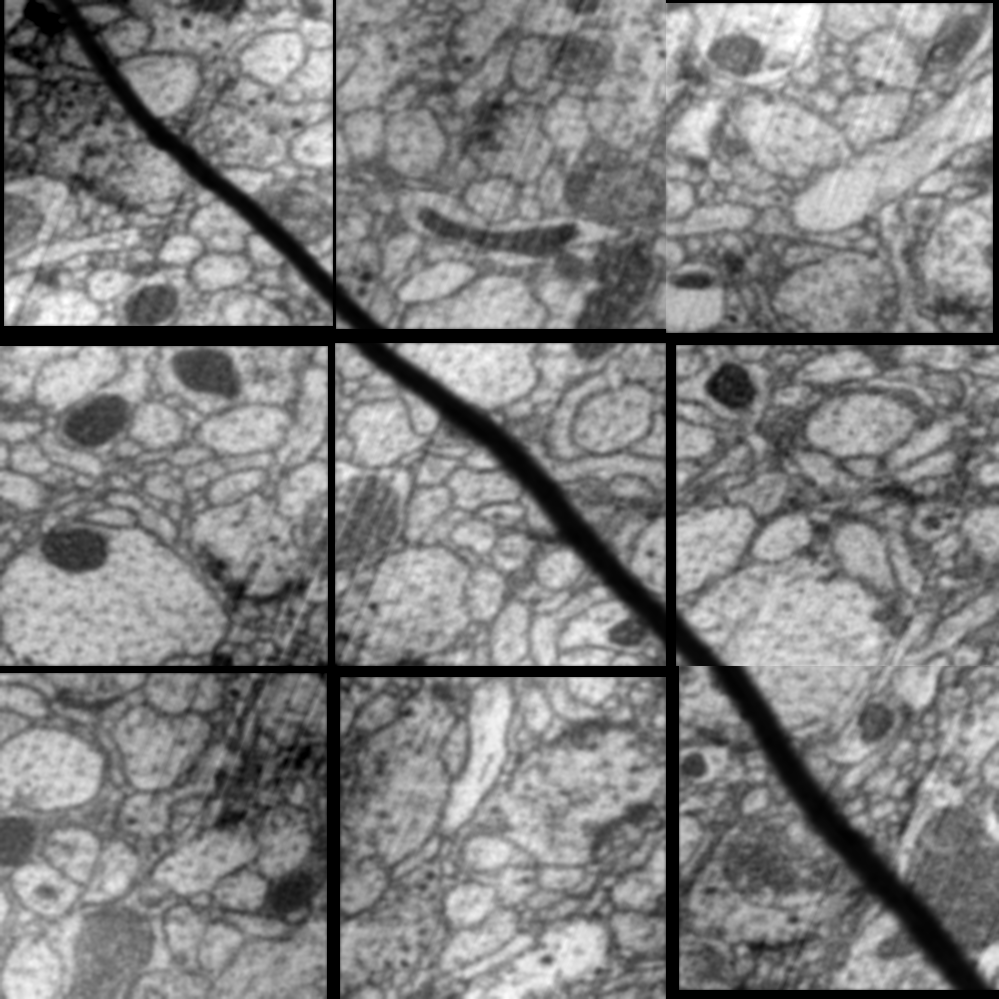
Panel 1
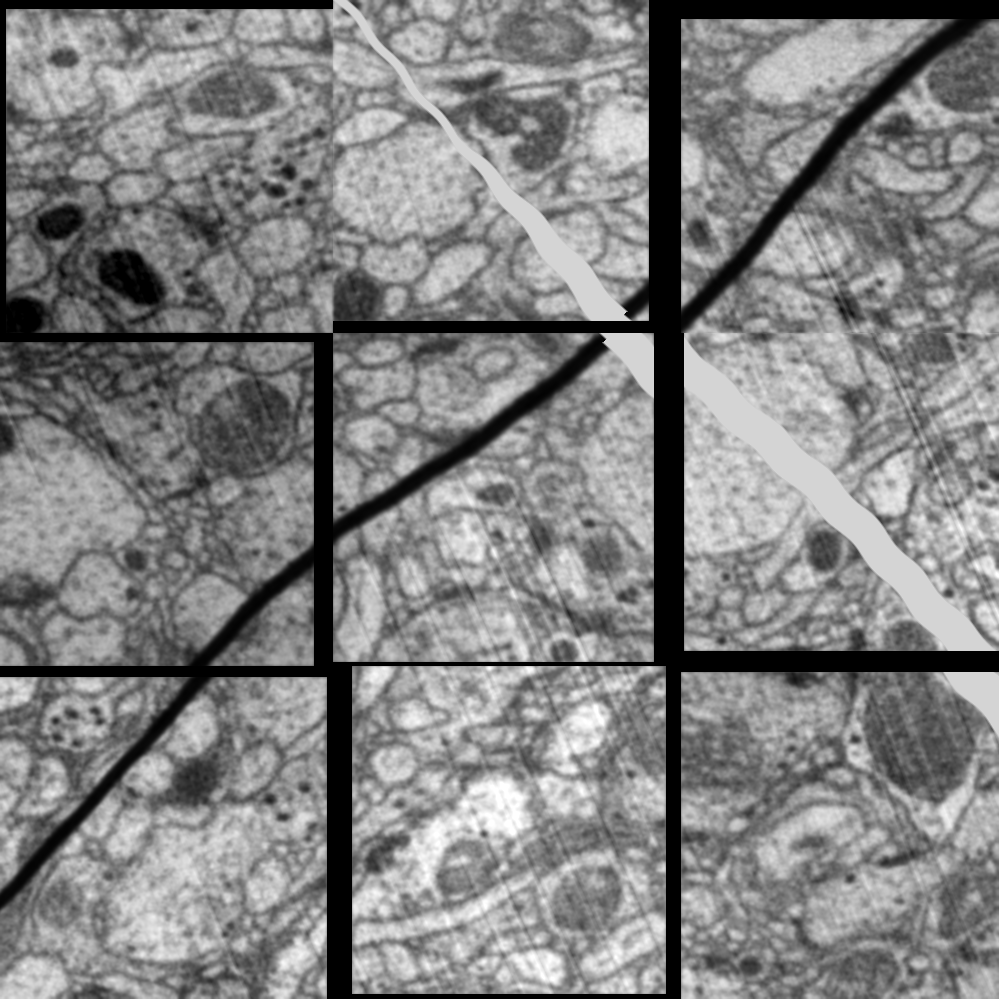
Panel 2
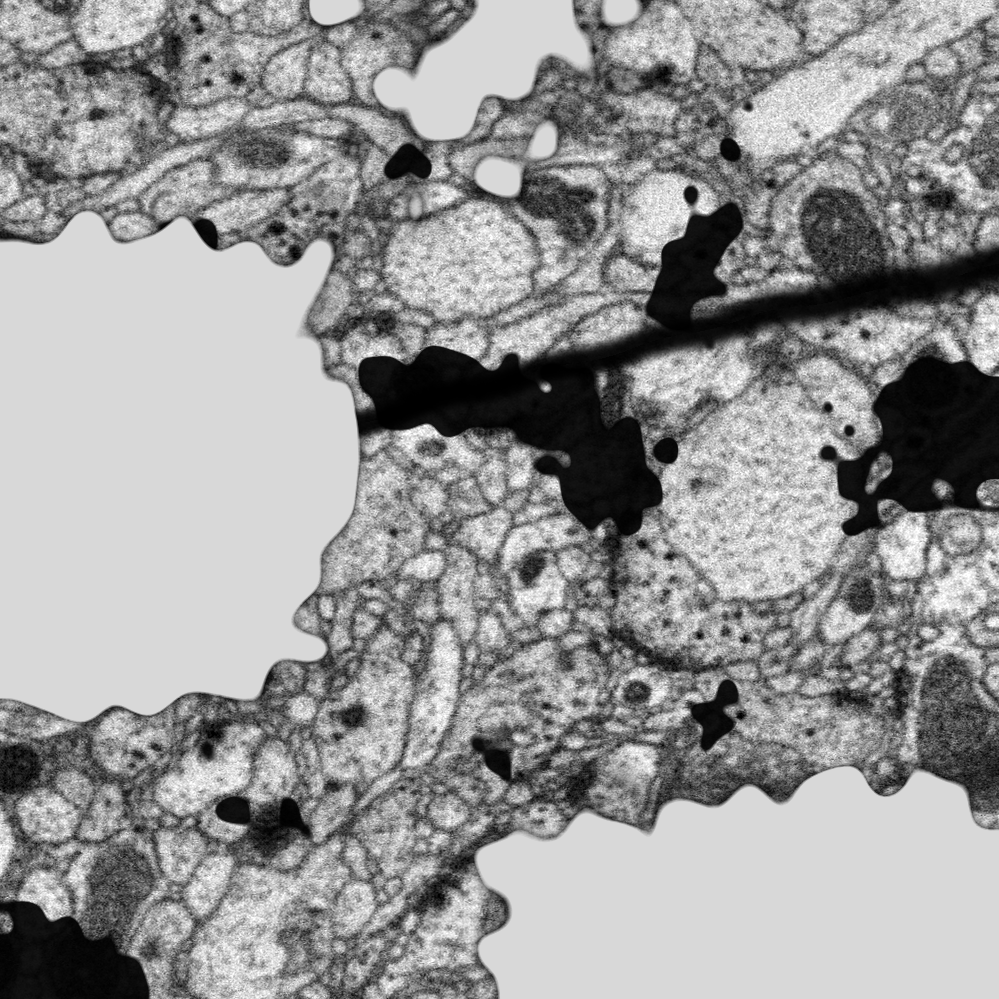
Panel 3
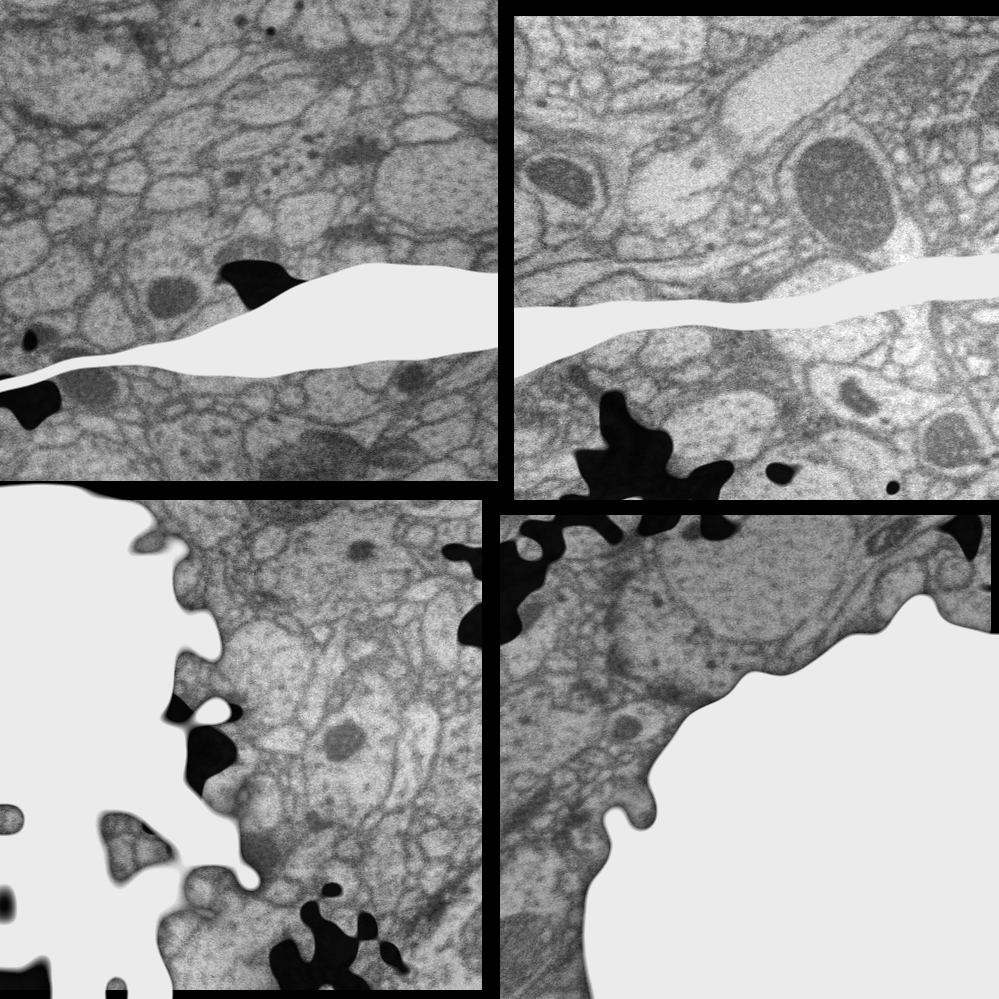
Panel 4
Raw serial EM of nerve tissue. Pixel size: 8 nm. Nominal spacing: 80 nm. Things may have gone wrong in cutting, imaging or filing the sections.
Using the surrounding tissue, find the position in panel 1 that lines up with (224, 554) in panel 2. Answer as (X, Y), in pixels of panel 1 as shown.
(311, 655)

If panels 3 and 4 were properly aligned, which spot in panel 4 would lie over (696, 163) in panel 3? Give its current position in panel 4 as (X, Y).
(701, 141)

